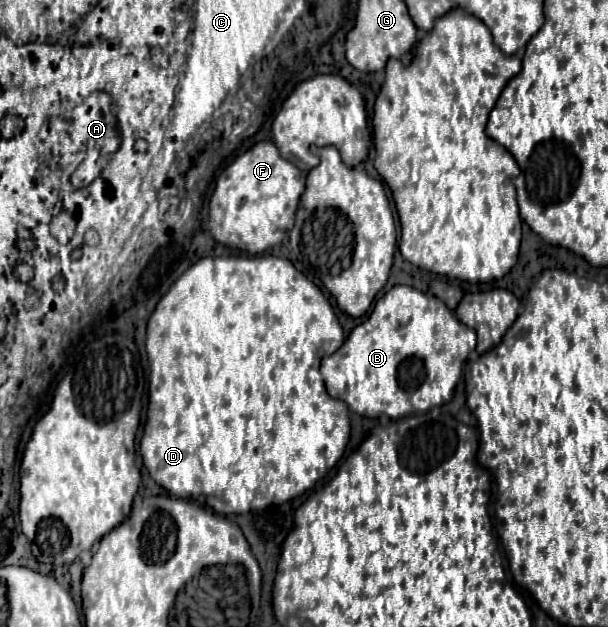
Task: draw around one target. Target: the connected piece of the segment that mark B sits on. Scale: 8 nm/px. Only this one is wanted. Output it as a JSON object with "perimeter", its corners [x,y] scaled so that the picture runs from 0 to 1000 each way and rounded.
{"perimeter":[[[646,456],[627,478],[620,478],[607,507],[581,523],[567,549],[551,565],[531,571],[525,593],[535,606],[538,625],[548,635],[564,638],[577,657],[600,667],[623,667],[633,660],[643,670],[656,670],[669,660],[729,648],[745,635],[768,571],[781,558],[781,545],[781,526],[762,520],[722,475],[676,456]]]}

